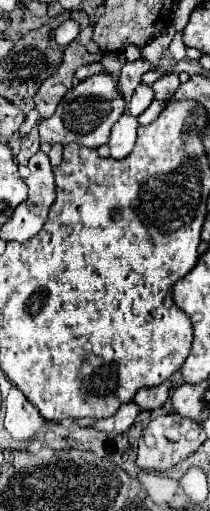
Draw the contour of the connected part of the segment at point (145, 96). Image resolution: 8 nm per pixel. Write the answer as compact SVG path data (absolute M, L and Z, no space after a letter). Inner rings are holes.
M138 86L138 88L134 90L132 102L130 102L130 106L128 106L128 112L130 112L132 116L138 118L138 116L150 106L152 100L154 100L154 92L152 92L152 88L150 88L150 86Z

